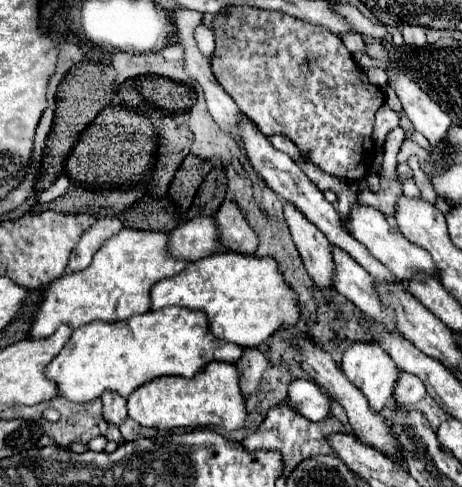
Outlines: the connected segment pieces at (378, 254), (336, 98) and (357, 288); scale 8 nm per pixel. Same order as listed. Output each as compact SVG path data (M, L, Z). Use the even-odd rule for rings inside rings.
M352 204L350 208L350 216L344 220L344 228L348 228L348 232L360 240L374 258L378 258L394 276L398 276L402 282L408 282L408 278L412 276L412 270L424 270L426 274L432 274L434 270L434 262L428 256L428 252L424 252L424 248L412 244L408 238L402 236L400 230L394 230L386 218L382 216L382 212L378 212L372 206L362 206L362 204Z
M240 6L240 8L230 8L226 12L220 12L216 16L204 16L202 24L206 28L210 28L216 36L216 50L214 54L210 56L210 62L212 62L212 72L216 76L216 80L220 82L220 86L232 96L232 100L238 104L238 108L256 122L256 126L262 130L264 136L274 136L274 134L282 134L286 138L290 138L302 152L302 156L306 158L310 154L310 162L316 164L318 168L322 168L324 172L336 176L336 178L342 178L342 180L362 180L366 176L366 172L370 170L372 166L372 160L374 160L374 142L372 142L372 128L374 128L374 116L378 112L378 108L384 104L384 94L378 86L370 84L366 72L362 72L354 60L352 60L352 54L348 52L348 48L344 46L344 42L334 36L332 32L328 32L324 26L316 26L316 24L308 24L308 22L302 22L290 14L284 14L284 12L270 12L270 10L256 10L256 8L250 8L250 6Z
M332 246L334 258L334 288L346 296L354 306L358 306L368 318L384 324L388 330L396 330L392 312L386 310L374 294L372 276L342 248Z

